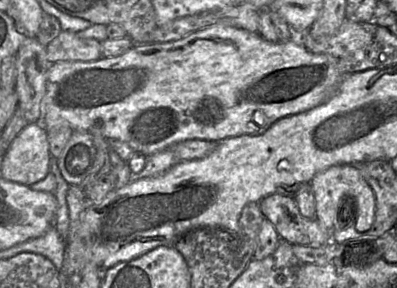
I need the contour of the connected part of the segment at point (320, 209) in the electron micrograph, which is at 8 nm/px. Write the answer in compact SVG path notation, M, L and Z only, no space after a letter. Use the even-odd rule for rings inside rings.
M341 164L331 166L319 173L317 173L311 181L314 191L316 215L315 218L320 226L327 231L333 231L338 219L338 213L343 222L342 214L348 206L354 203L356 206L355 228L359 232L366 232L369 230L374 222L376 199L375 194L370 185L365 181L361 174L361 170L357 165ZM347 199L351 201L345 202ZM340 207L342 208L340 210Z

